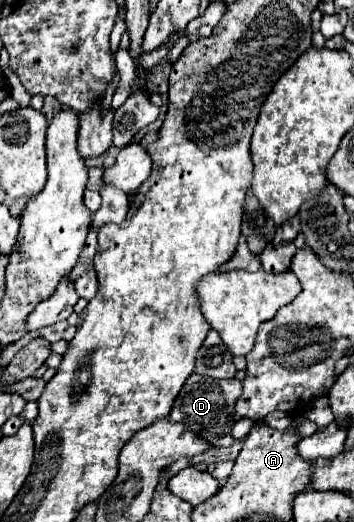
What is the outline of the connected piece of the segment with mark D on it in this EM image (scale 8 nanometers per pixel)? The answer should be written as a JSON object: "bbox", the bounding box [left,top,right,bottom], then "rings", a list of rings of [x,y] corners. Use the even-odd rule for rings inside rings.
{"bbox":[168,374,242,450],"rings":[[[192,374],[186,384],[182,386],[180,394],[174,400],[174,406],[168,414],[168,420],[184,424],[190,432],[206,440],[210,446],[214,444],[216,448],[228,450],[234,444],[232,438],[232,426],[234,426],[234,404],[242,394],[242,384],[232,378],[232,380],[216,380],[210,376],[200,376]]]}

